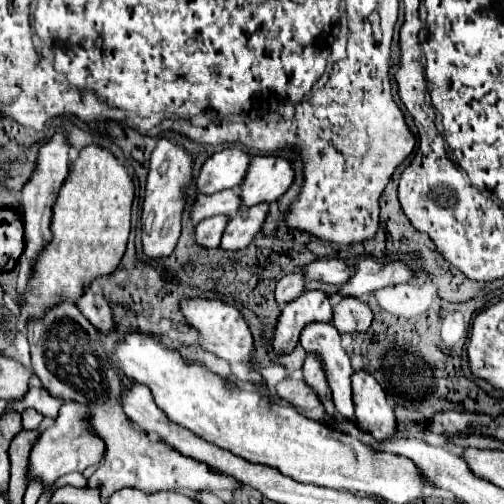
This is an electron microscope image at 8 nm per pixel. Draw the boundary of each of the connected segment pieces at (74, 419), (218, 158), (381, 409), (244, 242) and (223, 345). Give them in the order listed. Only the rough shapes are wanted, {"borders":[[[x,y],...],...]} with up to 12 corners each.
{"borders":[[[64,402],[34,442],[28,482],[52,484],[104,458],[86,406]],[[238,146],[212,154],[196,192],[238,188],[250,156]],[[364,370],[352,374],[354,424],[386,442],[394,410]],[[268,204],[240,208],[220,248],[246,248],[260,232]],[[182,300],[200,346],[230,362],[240,380],[264,386],[252,366],[252,334],[234,306]]]}

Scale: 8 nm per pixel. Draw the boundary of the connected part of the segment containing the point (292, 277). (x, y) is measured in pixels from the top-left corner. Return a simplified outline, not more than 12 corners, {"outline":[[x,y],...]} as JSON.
{"outline":[[292,272],[280,278],[274,292],[278,306],[298,298],[304,276]]}

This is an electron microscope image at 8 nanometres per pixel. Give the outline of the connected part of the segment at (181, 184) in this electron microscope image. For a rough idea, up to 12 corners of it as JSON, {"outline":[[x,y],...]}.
{"outline":[[158,140],[142,204],[142,252],[168,258],[180,236],[192,156]]}

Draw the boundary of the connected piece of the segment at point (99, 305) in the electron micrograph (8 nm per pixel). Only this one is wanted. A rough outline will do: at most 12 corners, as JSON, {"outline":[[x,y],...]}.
{"outline":[[90,286],[76,306],[102,334],[114,330],[108,300]]}

